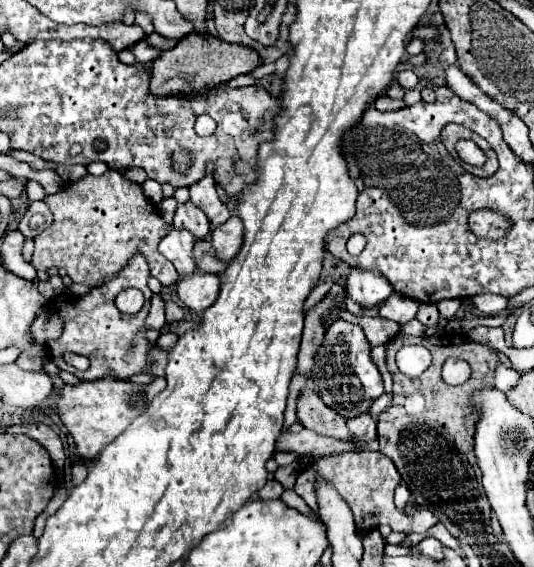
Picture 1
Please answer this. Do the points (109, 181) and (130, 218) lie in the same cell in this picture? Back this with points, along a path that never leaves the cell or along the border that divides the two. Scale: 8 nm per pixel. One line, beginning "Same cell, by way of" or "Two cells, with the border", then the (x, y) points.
Same cell, by way of (132, 216)

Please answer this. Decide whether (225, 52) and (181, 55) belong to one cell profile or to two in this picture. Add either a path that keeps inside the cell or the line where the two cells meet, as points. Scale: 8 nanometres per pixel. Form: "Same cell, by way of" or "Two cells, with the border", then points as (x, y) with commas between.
Same cell, by way of (204, 57)

